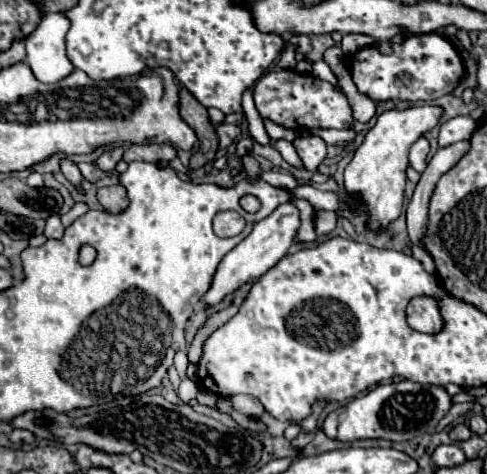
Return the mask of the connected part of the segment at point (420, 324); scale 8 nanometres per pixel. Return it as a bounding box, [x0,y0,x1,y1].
[406,297,442,333]

